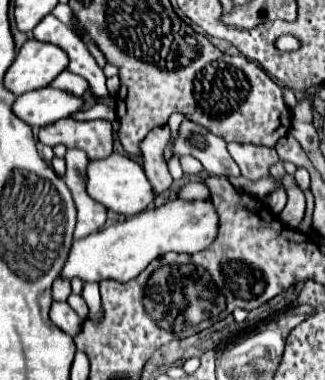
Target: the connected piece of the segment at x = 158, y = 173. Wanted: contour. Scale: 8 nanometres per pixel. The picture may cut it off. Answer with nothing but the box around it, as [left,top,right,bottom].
[140,125,172,193]

